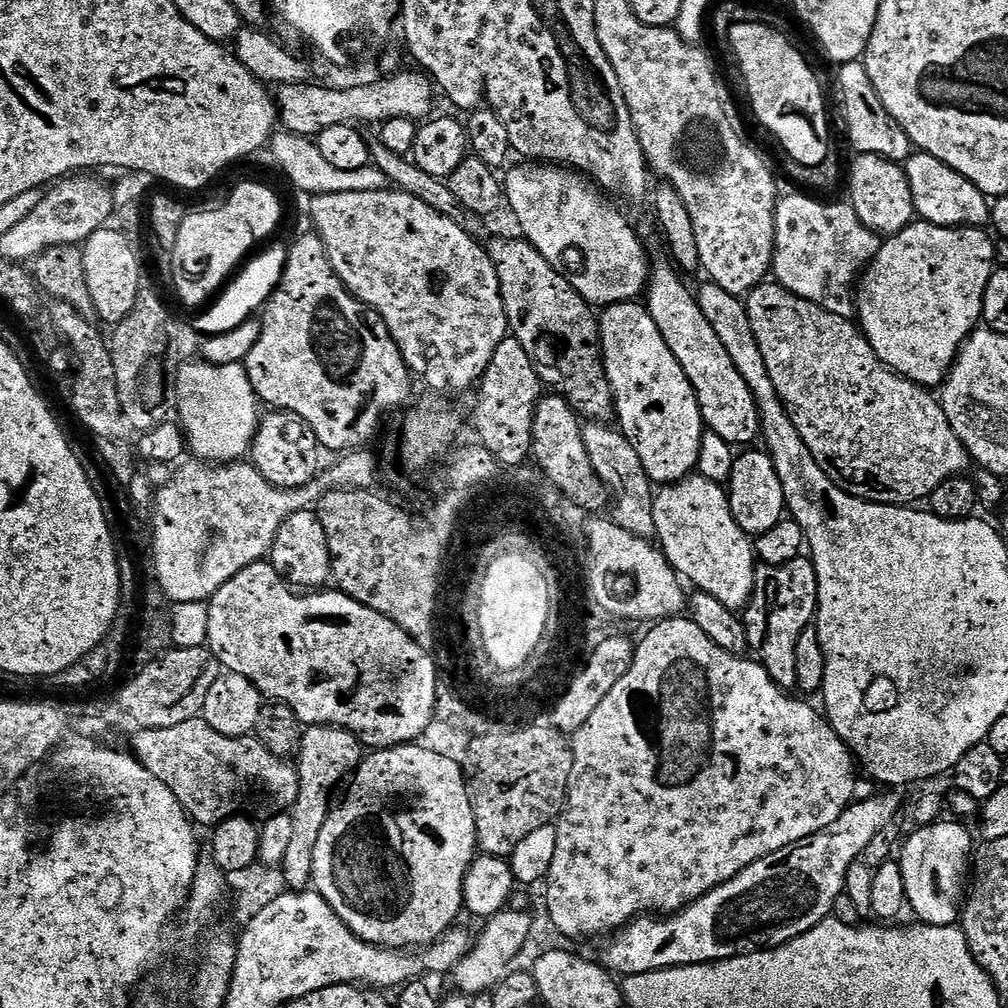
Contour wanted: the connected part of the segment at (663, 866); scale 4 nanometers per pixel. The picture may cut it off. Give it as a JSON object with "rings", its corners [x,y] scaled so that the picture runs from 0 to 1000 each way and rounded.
{"rings":[[[686,613],[657,615],[654,618],[648,618],[642,625],[644,627],[636,635],[633,635],[633,638],[630,640],[628,657],[621,669],[618,669],[617,673],[613,674],[613,679],[594,697],[592,704],[589,708],[586,708],[584,715],[571,725],[565,734],[569,760],[567,761],[565,776],[563,777],[562,801],[555,811],[554,816],[551,818],[554,839],[550,843],[550,855],[546,855],[546,863],[542,870],[542,878],[544,877],[544,909],[548,912],[549,919],[560,929],[591,929],[594,925],[603,927],[608,923],[618,921],[624,913],[636,907],[666,907],[673,905],[682,897],[693,894],[704,882],[711,881],[713,877],[729,874],[737,861],[745,861],[747,857],[751,857],[756,851],[761,849],[769,850],[775,843],[781,843],[789,838],[797,837],[798,834],[804,832],[808,827],[819,823],[819,819],[831,815],[831,812],[842,802],[847,794],[845,789],[849,786],[849,766],[851,767],[851,762],[847,757],[845,745],[837,739],[835,732],[825,723],[824,718],[821,717],[820,713],[813,705],[810,707],[800,695],[789,694],[786,688],[783,688],[779,684],[773,683],[768,677],[768,673],[764,673],[761,665],[749,654],[720,649],[720,645],[716,645],[716,641],[708,641],[708,637],[704,637],[704,633],[700,633],[700,629],[696,629],[696,625],[692,625],[692,621]]]}

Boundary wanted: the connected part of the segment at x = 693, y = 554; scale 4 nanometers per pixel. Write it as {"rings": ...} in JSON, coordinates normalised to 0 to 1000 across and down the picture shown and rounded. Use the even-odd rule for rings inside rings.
{"rings":[[[693,470],[680,472],[678,476],[673,476],[670,480],[658,481],[650,489],[647,509],[651,523],[650,535],[668,565],[674,568],[683,579],[687,578],[686,582],[689,586],[708,589],[708,593],[712,593],[712,597],[716,597],[716,601],[720,601],[726,607],[733,608],[741,603],[750,576],[752,553],[747,533],[740,531],[736,522],[728,518],[721,487],[715,481],[704,478],[704,474],[699,472]]]}

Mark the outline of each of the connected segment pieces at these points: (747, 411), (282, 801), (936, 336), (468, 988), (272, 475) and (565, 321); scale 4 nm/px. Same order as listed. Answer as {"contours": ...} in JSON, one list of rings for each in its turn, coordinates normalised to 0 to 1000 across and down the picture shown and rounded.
{"contours":[[[[666,261],[663,262],[655,262],[652,266],[650,263],[646,267],[641,287],[641,305],[645,315],[649,315],[649,323],[657,327],[657,335],[661,335],[665,351],[673,355],[673,363],[677,363],[681,375],[685,375],[685,383],[688,383],[699,426],[712,431],[712,435],[720,435],[720,438],[727,442],[749,441],[746,439],[749,437],[751,439],[756,433],[752,399],[744,383],[740,383],[740,375],[732,371],[728,355],[720,351],[712,331],[708,331],[708,324],[693,303],[691,291],[683,287],[679,283],[679,274]]],[[[195,712],[177,716],[177,720],[141,722],[130,733],[135,753],[177,792],[195,818],[213,819],[230,810],[250,806],[259,806],[262,812],[282,808],[296,792],[298,770],[293,757],[264,744],[253,729],[224,731]]],[[[906,220],[890,234],[880,235],[851,279],[847,291],[851,324],[863,339],[869,354],[883,367],[903,379],[918,383],[936,382],[948,360],[956,338],[973,320],[978,280],[986,269],[987,241],[976,226],[936,226]]],[[[501,902],[494,908],[485,910],[476,929],[469,934],[462,948],[451,957],[446,965],[453,983],[463,988],[471,988],[483,983],[489,983],[507,963],[508,954],[519,942],[530,919],[527,909],[522,905]]],[[[277,407],[267,408],[259,416],[248,445],[249,459],[254,461],[260,474],[277,484],[304,482],[313,472],[316,472],[319,467],[317,451],[319,445],[309,423],[296,415],[296,411]]],[[[496,234],[482,242],[484,254],[494,272],[507,332],[521,344],[539,382],[548,383],[547,386],[576,414],[581,413],[580,416],[592,420],[606,418],[610,412],[610,397],[600,371],[594,318],[588,305],[530,243],[520,236],[513,237]]]]}

